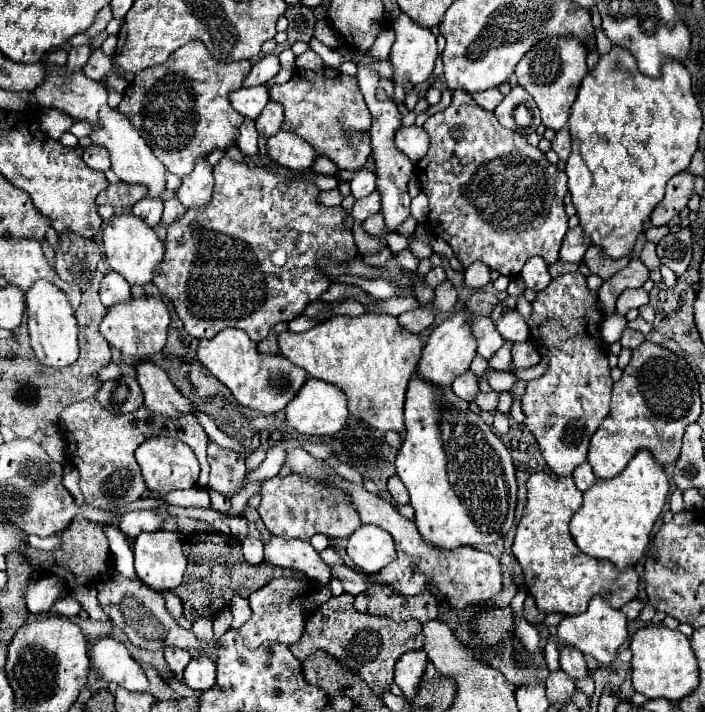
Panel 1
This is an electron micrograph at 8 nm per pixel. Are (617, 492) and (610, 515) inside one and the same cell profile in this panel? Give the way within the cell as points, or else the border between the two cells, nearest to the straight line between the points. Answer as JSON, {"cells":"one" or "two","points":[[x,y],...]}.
{"cells":"one","points":[[606,502]]}

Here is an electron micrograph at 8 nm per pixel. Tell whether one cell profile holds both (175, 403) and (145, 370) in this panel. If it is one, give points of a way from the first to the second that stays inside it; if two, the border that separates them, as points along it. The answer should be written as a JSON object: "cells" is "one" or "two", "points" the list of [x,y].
{"cells":"one","points":[[161,383]]}

